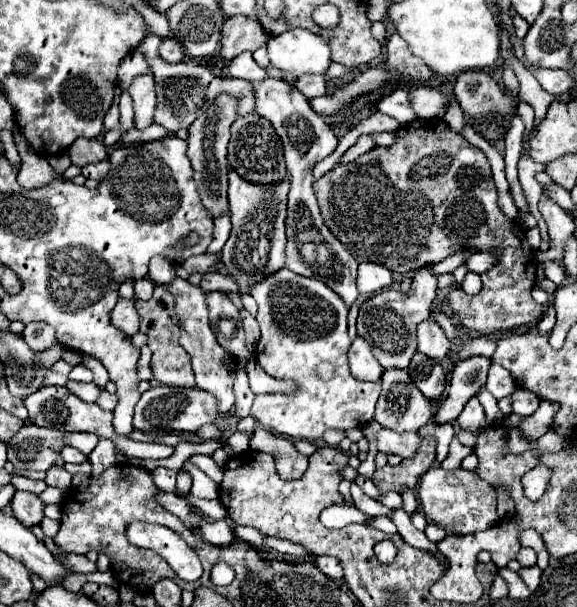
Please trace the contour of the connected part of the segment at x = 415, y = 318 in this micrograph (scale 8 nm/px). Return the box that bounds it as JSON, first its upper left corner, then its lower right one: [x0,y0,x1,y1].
[358,265,438,369]

